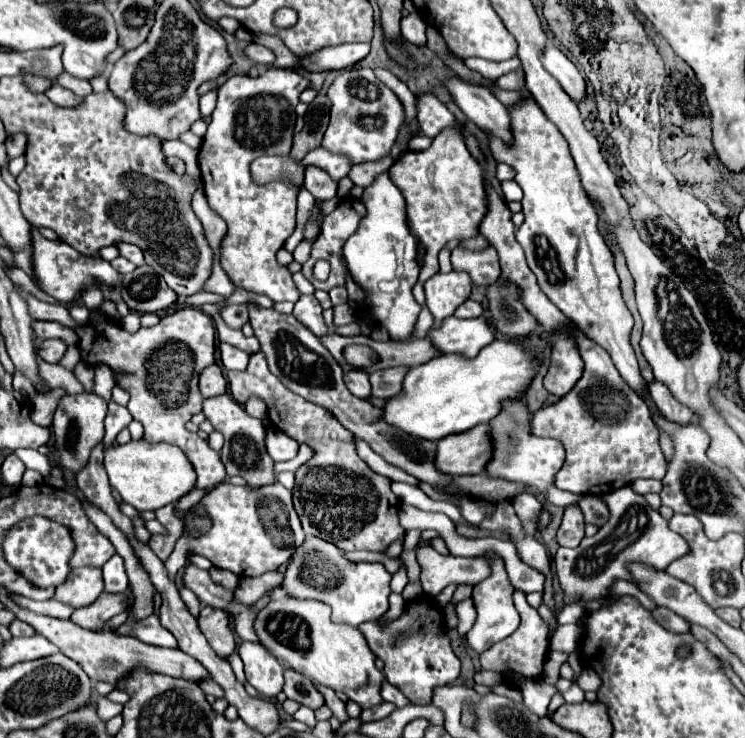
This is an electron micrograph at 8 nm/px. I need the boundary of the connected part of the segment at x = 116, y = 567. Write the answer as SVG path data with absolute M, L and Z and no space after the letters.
M119 554L107 560L101 570L103 570L105 592L125 592L127 590L127 574L123 568L123 558Z

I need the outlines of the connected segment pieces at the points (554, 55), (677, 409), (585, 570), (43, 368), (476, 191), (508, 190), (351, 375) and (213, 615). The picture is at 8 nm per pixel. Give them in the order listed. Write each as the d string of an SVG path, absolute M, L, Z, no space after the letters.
M547 46L541 60L545 70L561 84L561 88L571 96L571 100L581 102L587 98L587 86L581 72L557 46Z
M653 380L651 398L657 404L657 408L663 412L663 416L667 416L669 420L679 422L679 424L689 424L693 420L693 412L689 408L683 408L683 404L679 404L675 396L667 392L667 384L659 384L659 380Z
M623 486L615 492L603 496L611 510L611 520L597 532L593 538L583 538L577 548L559 548L555 554L557 576L561 588L565 592L565 604L571 604L575 596L583 600L605 596L611 582L615 578L629 578L625 570L625 562L641 560L657 570L665 570L679 556L687 556L687 542L669 528L669 522L659 514L659 510L651 508L645 496L633 492L629 486Z
M35 341L36 360L39 367L39 378L41 382L47 386L47 388L65 388L69 394L75 394L75 392L83 392L83 386L77 382L77 378L73 376L71 370L63 368L63 366L57 366L57 364L47 364L43 362L38 355L38 342Z
M447 128L433 138L431 146L421 152L403 154L391 168L389 176L407 200L407 226L425 246L425 262L419 280L425 282L437 272L437 254L453 238L469 240L479 234L483 214L487 214L487 190L483 166L467 152L463 132Z
M513 180L501 182L501 188L503 188L503 196L505 196L507 202L511 202L511 200L521 200L521 198L523 198L523 192L521 192L519 184L515 184Z
M357 368L349 370L349 372L345 372L343 380L345 380L347 388L351 390L351 394L355 394L357 398L367 398L369 396L371 386L369 386L369 376L367 376L365 370L357 370Z
M211 606L201 608L197 624L201 632L205 634L207 642L211 648L221 656L229 656L235 650L235 640L233 640L233 630L229 628L229 614L225 610L217 610Z

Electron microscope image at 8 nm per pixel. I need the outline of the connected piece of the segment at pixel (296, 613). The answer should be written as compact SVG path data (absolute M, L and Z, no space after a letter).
M293 596L271 600L257 612L253 628L259 642L287 668L329 688L335 684L337 690L345 692L349 700L355 700L361 708L371 708L381 702L379 690L383 674L375 666L375 656L371 654L365 636L349 624L331 622L331 608L327 604L319 600L295 600Z

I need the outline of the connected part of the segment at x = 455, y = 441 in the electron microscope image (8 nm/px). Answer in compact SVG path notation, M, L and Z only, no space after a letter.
M479 424L463 434L451 434L437 442L435 468L447 476L481 474L491 458L489 426Z

